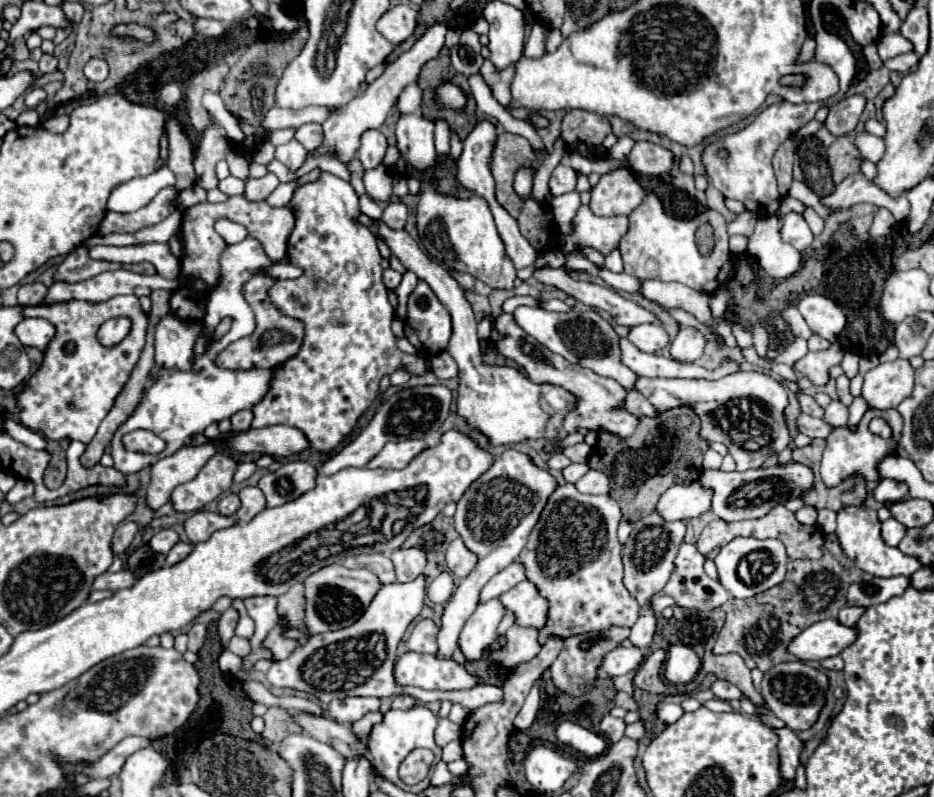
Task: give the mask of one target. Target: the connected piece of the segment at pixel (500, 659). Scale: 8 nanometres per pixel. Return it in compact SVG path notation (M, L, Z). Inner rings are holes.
M516 624L506 632L506 646L492 652L492 660L506 668L516 668L522 662L532 660L540 652L538 630L536 628L518 628Z

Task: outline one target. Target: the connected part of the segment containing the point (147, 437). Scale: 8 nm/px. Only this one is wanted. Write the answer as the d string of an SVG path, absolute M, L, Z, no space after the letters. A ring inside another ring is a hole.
M146 430L128 432L128 434L122 438L122 444L124 444L124 448L130 450L130 452L145 454L158 454L166 447L164 440L152 432L146 432Z

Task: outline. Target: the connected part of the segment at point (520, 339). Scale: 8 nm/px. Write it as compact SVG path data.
M512 314L498 316L498 328L502 328L502 332L510 332L510 336L506 336L506 340L502 340L502 344L496 344L500 354L518 362L528 372L532 382L560 386L576 398L574 410L570 410L564 418L564 424L562 424L564 432L576 432L578 428L588 428L588 430L604 430L604 432L616 434L620 438L628 438L634 434L634 430L638 426L638 418L624 410L624 400L628 394L628 390L624 386L620 386L612 378L598 376L590 368L572 364L564 356L554 354L546 346L538 344L538 340L534 340L530 334L526 334L522 328L518 328Z

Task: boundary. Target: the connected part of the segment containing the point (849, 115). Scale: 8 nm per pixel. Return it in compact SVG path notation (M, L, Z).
M852 94L852 96L844 98L842 102L838 102L830 108L830 114L826 118L826 128L834 136L844 136L844 134L852 132L860 120L864 106L866 106L866 96L862 96L862 94Z

